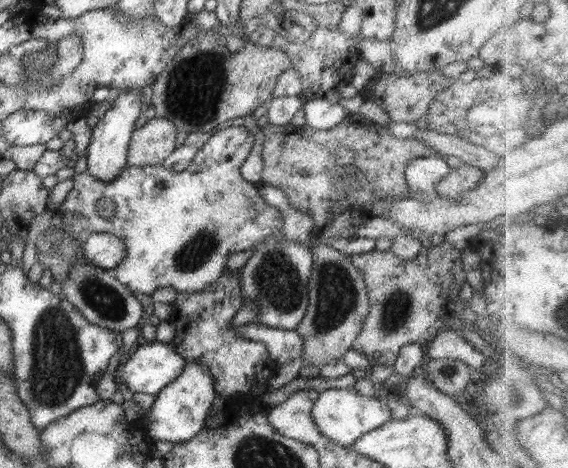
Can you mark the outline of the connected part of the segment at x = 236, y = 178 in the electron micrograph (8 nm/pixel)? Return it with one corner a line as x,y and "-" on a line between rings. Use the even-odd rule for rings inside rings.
230,126
216,132
215,134
209,134
206,136
202,149
198,150
198,153
193,156
191,164
181,172
166,169
163,164
145,166
127,165
122,170
122,173
112,181
102,181
95,178
93,175
90,175
87,171
82,172
74,176
72,189
68,192
65,201
57,208
57,211
59,211
61,215
65,215
65,218
62,218
62,222
64,222
64,230
76,239
80,239
83,236
94,232
112,233
124,241
125,246
127,247
126,255
122,258
121,263
113,270
115,271
115,278
122,283
122,285
125,285
132,293
144,293
144,295
150,295
159,287
172,288
177,292
198,293
218,281
218,278
223,274
224,268
227,267
227,257
230,257
232,254
254,248
266,236
271,236
275,231
282,229
283,222
281,211
276,209
272,204
266,203
266,200
260,195
259,184
250,183
240,175
240,167
248,157
253,143
254,136
252,136
246,128
-
104,198
111,199
115,203
115,210
112,217
102,217
97,211
97,203

